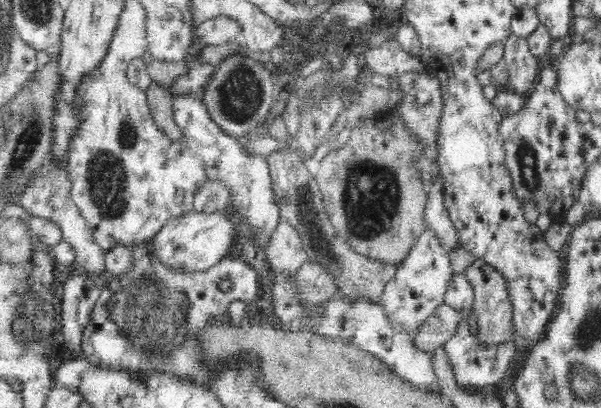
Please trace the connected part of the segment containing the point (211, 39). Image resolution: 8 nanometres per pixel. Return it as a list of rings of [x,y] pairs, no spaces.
[[[227,17],[212,18],[202,23],[194,23],[193,37],[200,45],[223,45],[237,40],[239,25]]]

